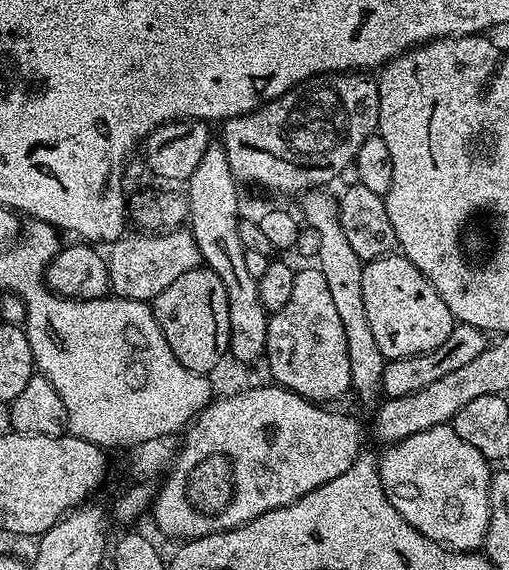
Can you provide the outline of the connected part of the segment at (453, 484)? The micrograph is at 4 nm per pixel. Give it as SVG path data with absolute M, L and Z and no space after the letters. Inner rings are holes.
M451 424L430 427L426 431L418 431L418 435L410 435L406 439L389 444L388 449L378 457L380 466L380 482L384 488L386 499L422 535L434 539L439 545L447 545L452 551L476 551L484 544L484 536L490 523L490 483L493 466L466 439L462 439L453 431Z

